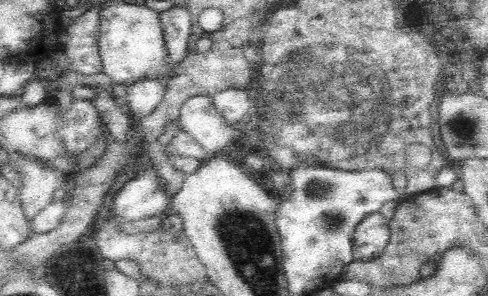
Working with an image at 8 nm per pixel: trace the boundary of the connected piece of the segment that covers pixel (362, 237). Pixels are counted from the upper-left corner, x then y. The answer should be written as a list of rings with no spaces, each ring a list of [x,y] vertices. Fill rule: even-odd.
[[[381,212],[367,214],[367,218],[363,218],[363,222],[359,222],[359,226],[355,228],[353,258],[359,262],[377,258],[379,254],[383,254],[389,238],[391,238],[391,230],[383,214]]]

